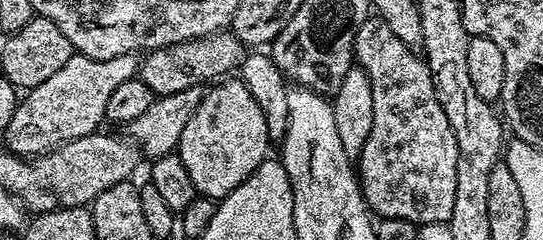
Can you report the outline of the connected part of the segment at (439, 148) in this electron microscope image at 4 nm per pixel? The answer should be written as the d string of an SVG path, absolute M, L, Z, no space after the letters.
M369 16L355 37L355 62L362 66L373 84L373 132L369 132L369 140L365 140L365 148L357 159L359 187L363 189L367 207L379 218L396 218L416 224L450 223L453 200L457 196L457 136L453 136L445 108L435 99L433 76L426 61L401 44L385 20Z

